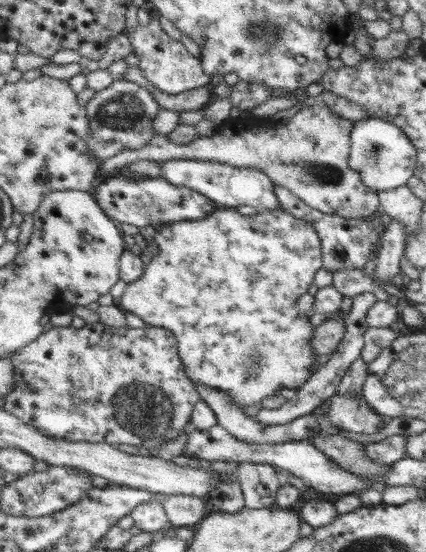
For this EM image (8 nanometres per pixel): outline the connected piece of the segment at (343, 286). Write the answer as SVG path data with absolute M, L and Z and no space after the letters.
M339 270L333 272L333 284L341 296L355 298L359 294L373 293L378 301L395 300L393 296L374 284L364 270Z

